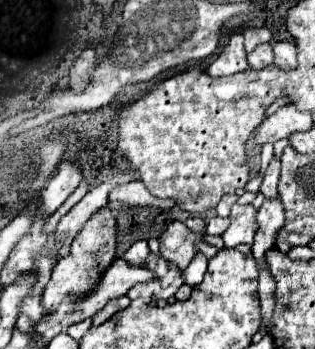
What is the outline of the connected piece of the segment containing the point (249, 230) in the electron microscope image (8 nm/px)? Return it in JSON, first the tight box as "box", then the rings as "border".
{"box":[223,203,259,247],"border":[[[235,203],[231,207],[231,225],[229,229],[223,233],[223,241],[225,241],[225,247],[237,247],[241,243],[249,243],[253,245],[253,239],[255,239],[255,233],[259,231],[259,225],[255,221],[255,213],[257,209],[253,205],[239,205]]]}

